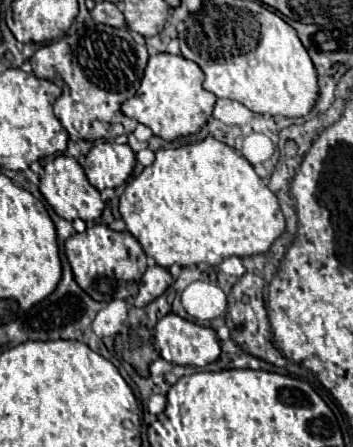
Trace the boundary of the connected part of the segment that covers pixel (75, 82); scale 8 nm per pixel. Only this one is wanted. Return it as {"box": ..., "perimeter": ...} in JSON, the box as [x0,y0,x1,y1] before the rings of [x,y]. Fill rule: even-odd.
{"box":[30,18,148,142],"perimeter":[[[78,18],[70,30],[64,34],[64,38],[50,42],[36,50],[30,58],[32,72],[36,78],[46,78],[62,88],[62,94],[54,102],[54,114],[66,128],[69,139],[78,142],[80,140],[106,140],[114,142],[120,134],[130,134],[136,128],[136,120],[124,116],[120,112],[120,104],[128,98],[132,98],[140,86],[144,68],[148,64],[148,50],[146,46],[140,46],[134,42],[130,32],[126,28],[112,28],[104,24],[94,24],[90,18]]]}

